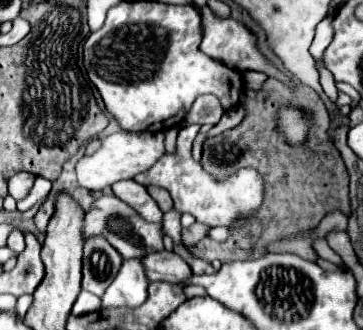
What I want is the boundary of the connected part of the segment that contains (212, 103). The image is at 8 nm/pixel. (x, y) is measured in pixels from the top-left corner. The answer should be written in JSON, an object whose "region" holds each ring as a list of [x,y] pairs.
{"region":[[[201,95],[195,99],[193,107],[189,109],[185,123],[199,123],[199,125],[217,125],[223,117],[225,109],[213,95]]]}

